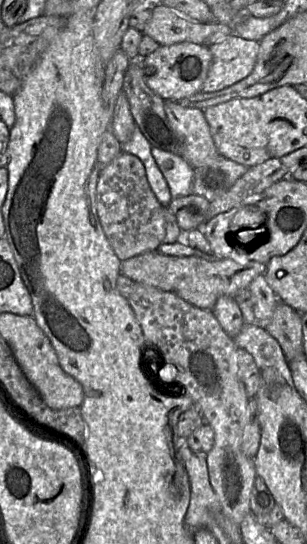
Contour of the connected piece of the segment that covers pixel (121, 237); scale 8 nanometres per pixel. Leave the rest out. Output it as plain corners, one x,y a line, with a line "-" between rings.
122,151
102,167
97,181
96,207
102,229
117,257
127,260
158,249
165,237
163,206
153,192
142,161

